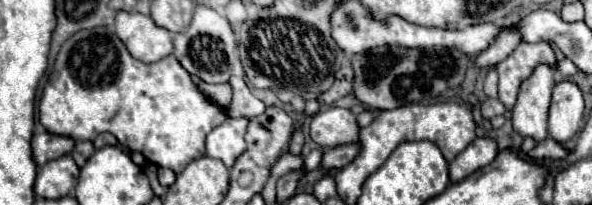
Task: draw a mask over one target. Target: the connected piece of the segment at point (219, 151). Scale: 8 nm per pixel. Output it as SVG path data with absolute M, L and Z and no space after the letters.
M229 118L213 128L207 136L207 156L221 160L227 168L231 168L245 152L245 132L247 132L249 118Z

